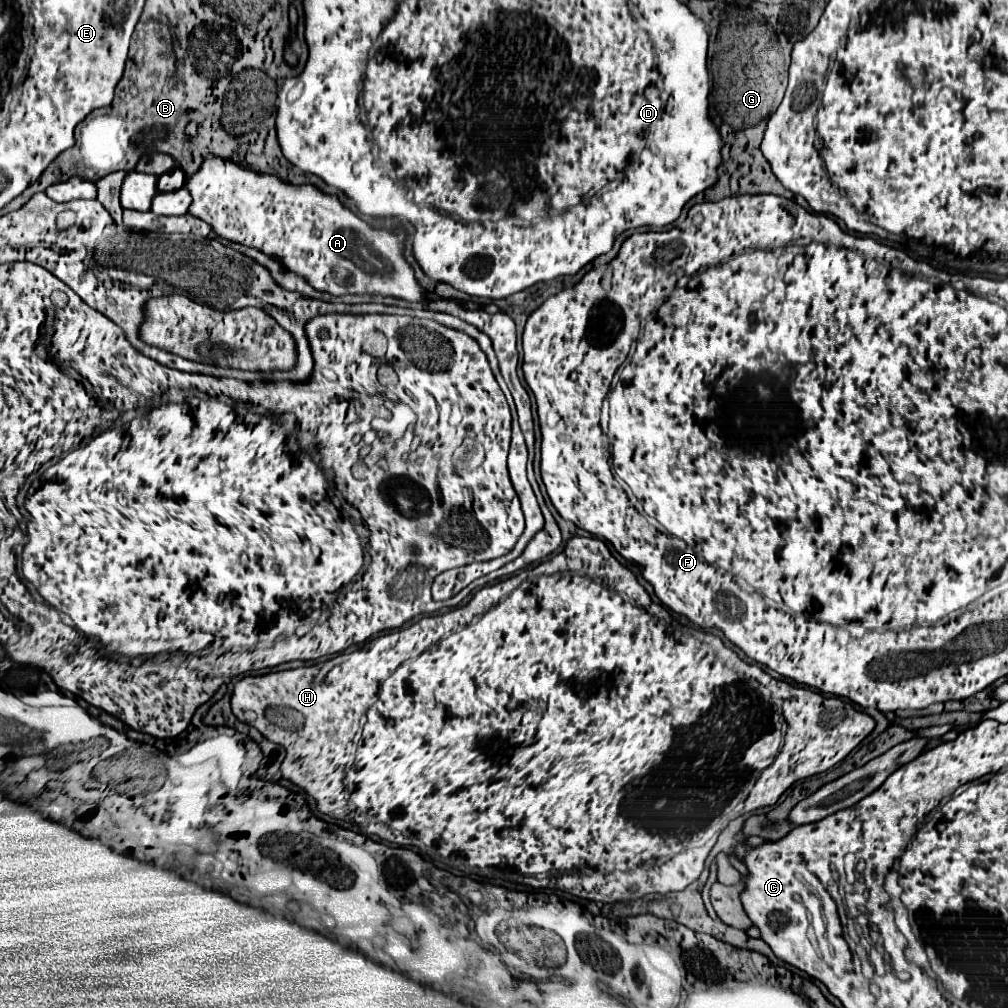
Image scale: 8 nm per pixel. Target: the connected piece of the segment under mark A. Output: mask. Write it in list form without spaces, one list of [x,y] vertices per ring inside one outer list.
[[[207,157],[207,159],[203,161],[201,169],[199,169],[193,177],[187,179],[185,187],[189,189],[189,193],[191,193],[191,197],[193,197],[193,203],[191,203],[191,209],[189,209],[191,215],[201,217],[203,221],[207,221],[207,223],[215,229],[215,233],[219,233],[219,235],[221,235],[223,239],[227,239],[227,241],[235,241],[235,243],[241,243],[241,245],[247,245],[247,247],[255,247],[255,249],[259,249],[259,251],[263,251],[263,253],[267,253],[267,255],[277,255],[277,257],[283,261],[285,269],[303,275],[303,277],[311,283],[311,287],[315,287],[317,291],[327,291],[327,293],[331,293],[331,295],[375,293],[375,295],[393,295],[393,297],[407,299],[407,301],[423,301],[423,299],[425,299],[425,291],[423,291],[423,289],[419,287],[419,283],[415,281],[413,269],[411,269],[411,267],[407,265],[407,261],[403,259],[403,239],[405,239],[405,233],[403,233],[403,231],[385,231],[385,229],[383,229],[383,231],[379,231],[381,237],[377,237],[377,231],[375,231],[375,237],[373,237],[373,229],[371,229],[364,220],[355,217],[349,209],[345,209],[345,207],[341,205],[341,201],[339,201],[335,195],[325,195],[325,193],[321,193],[321,191],[319,191],[317,187],[313,187],[313,185],[301,185],[301,187],[285,185],[285,181],[279,181],[279,179],[273,177],[273,175],[257,175],[255,171],[247,169],[245,165],[237,165],[237,163],[233,163],[233,161],[223,161],[223,159],[219,159],[219,157]]]

